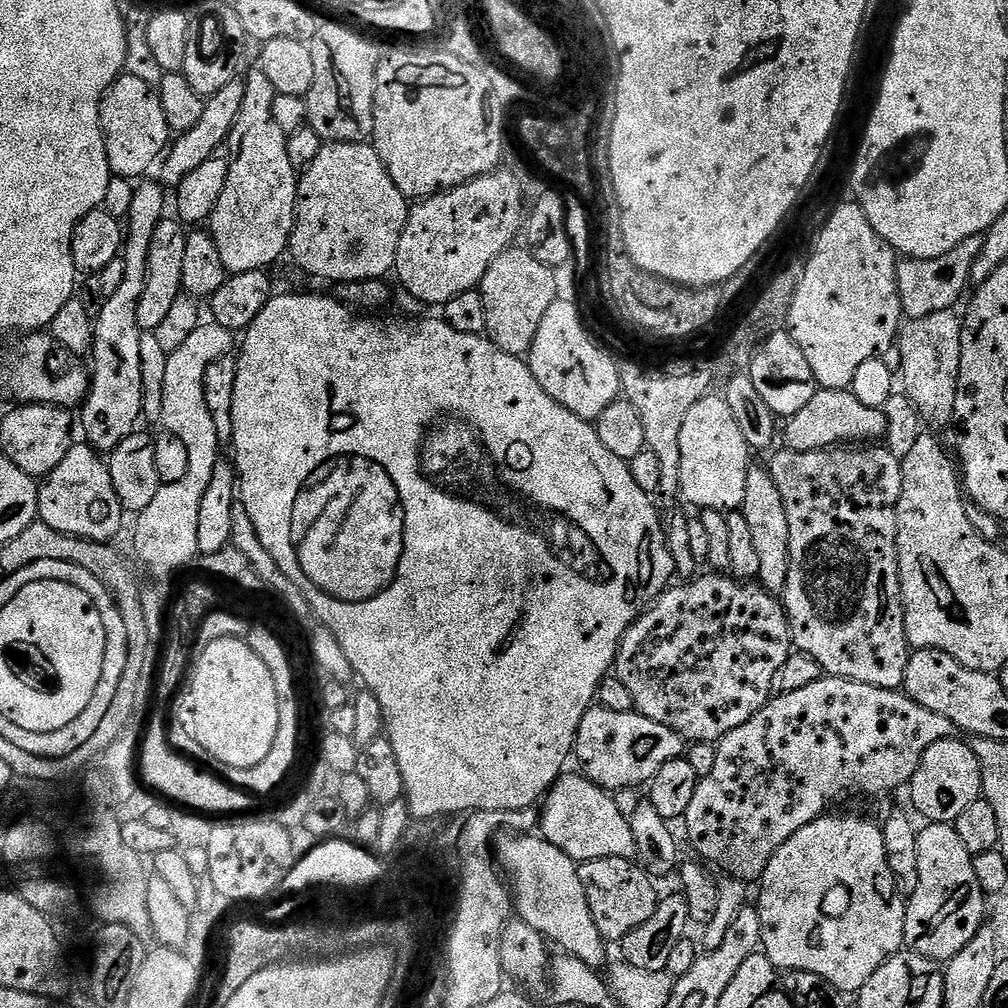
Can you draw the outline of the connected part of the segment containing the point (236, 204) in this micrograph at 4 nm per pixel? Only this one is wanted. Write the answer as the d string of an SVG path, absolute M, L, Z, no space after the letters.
M259 66L252 68L249 76L243 77L246 86L246 98L242 98L242 110L238 110L238 118L232 127L232 134L228 137L226 145L227 155L230 157L228 161L228 173L226 174L226 187L222 189L222 198L218 198L218 206L212 212L210 221L210 231L214 242L218 246L218 252L222 254L222 266L231 275L242 274L243 271L265 271L270 269L272 263L279 258L280 255L287 253L290 248L292 238L292 228L296 224L296 189L298 187L298 170L294 166L290 166L290 158L286 154L286 142L288 141L286 133L282 130L282 126L278 126L278 122L274 122L274 98L276 91L274 86L270 86L270 78L266 78L266 74L262 74Z

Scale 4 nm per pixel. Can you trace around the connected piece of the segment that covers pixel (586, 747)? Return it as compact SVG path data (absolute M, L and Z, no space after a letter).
M593 706L588 709L576 731L574 760L584 767L581 768L583 775L599 788L639 789L652 781L654 774L666 762L681 759L685 752L684 737L670 730L670 726L662 726L662 722L654 722L635 710L619 712Z

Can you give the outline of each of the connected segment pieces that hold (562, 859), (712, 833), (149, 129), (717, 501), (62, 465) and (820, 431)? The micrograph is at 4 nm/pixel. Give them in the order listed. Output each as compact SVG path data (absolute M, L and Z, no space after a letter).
M539 834L504 835L508 836L495 841L494 860L506 877L515 915L534 926L555 947L557 944L561 953L578 958L591 968L603 969L606 941L598 934L594 918L590 918L590 902L586 902L586 890L582 890L577 861Z
M839 676L821 678L818 682L810 682L810 686L804 687L803 690L794 690L794 694L769 699L768 705L758 714L754 714L754 718L750 718L750 722L738 726L738 730L730 730L730 734L726 734L718 741L714 768L710 770L708 776L699 777L694 790L694 798L682 818L682 824L688 827L688 840L692 843L693 850L701 856L697 856L701 861L707 862L713 869L715 869L714 867L721 868L724 874L733 880L759 881L760 877L764 875L771 856L791 836L798 834L798 830L802 830L802 826L806 826L817 820L819 816L825 815L835 796L844 796L847 792L852 791L865 792L868 796L880 796L883 792L894 791L899 784L907 785L911 781L912 775L916 773L916 768L920 765L921 754L935 740L951 737L953 732L954 726L950 722L950 718L942 718L942 714L934 714L934 710L926 710L926 706L914 702L903 691L866 686L853 680L841 680Z
M122 74L110 85L100 102L100 121L113 176L121 176L124 180L133 182L147 177L144 175L152 167L152 171L157 167L158 161L169 147L168 123L166 114L162 114L162 102L157 89L139 78Z
M723 395L703 396L694 402L694 406L690 406L686 422L682 422L679 495L684 495L685 502L693 504L696 510L709 508L727 514L742 509L742 498L746 498L746 474L750 467L748 455L750 449L746 438L742 438L742 430L738 430L738 422L734 422L734 413L730 411L730 406L726 406Z
M73 443L66 458L54 466L49 476L43 477L39 490L39 523L83 540L112 542L119 537L120 525L125 523L126 513L118 502L118 494L114 494L114 482L110 482L110 470L105 457L91 444Z
M820 388L798 410L798 414L787 417L782 428L783 447L790 452L809 452L819 448L831 448L833 446L848 446L853 442L876 442L887 434L887 422L882 408L865 406L854 398L851 390L842 388Z

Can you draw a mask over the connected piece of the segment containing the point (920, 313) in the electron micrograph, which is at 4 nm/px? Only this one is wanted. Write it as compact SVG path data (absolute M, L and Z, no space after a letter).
M980 236L966 238L954 250L946 250L938 258L914 260L904 258L896 265L896 281L900 295L900 310L908 320L926 318L926 314L938 314L955 309L960 299L965 299L964 291L970 288L972 267L984 245Z

